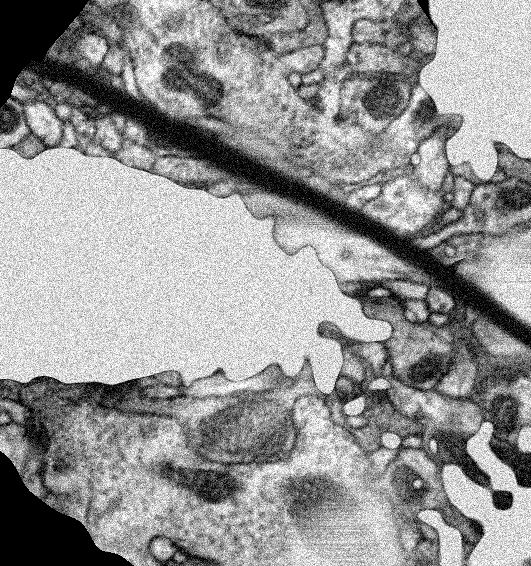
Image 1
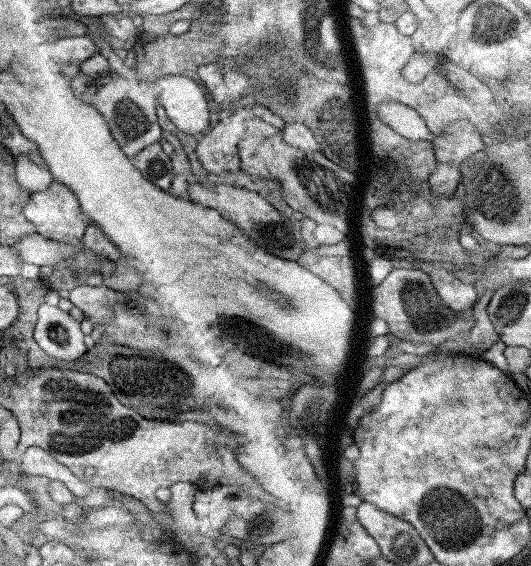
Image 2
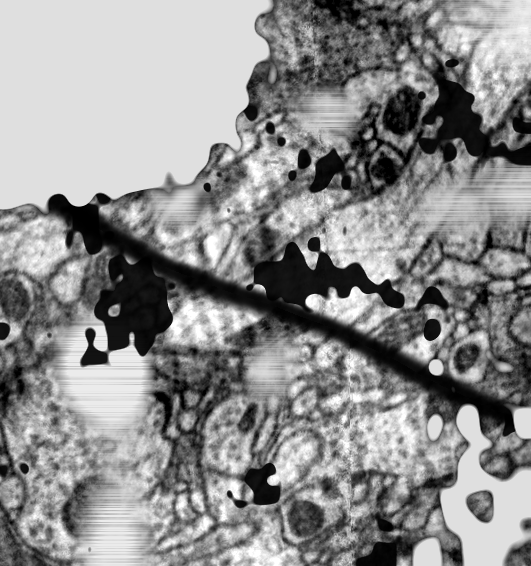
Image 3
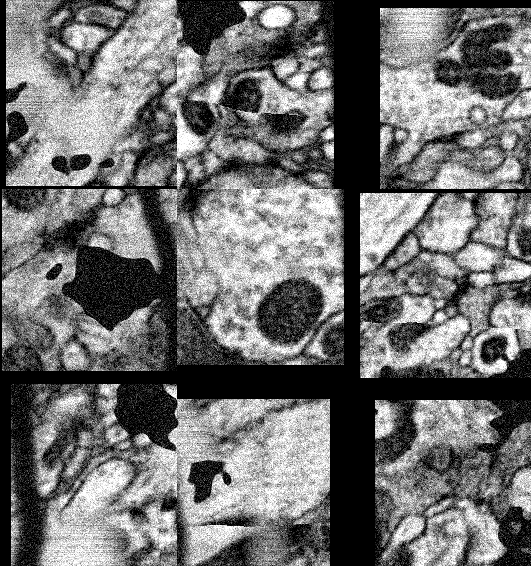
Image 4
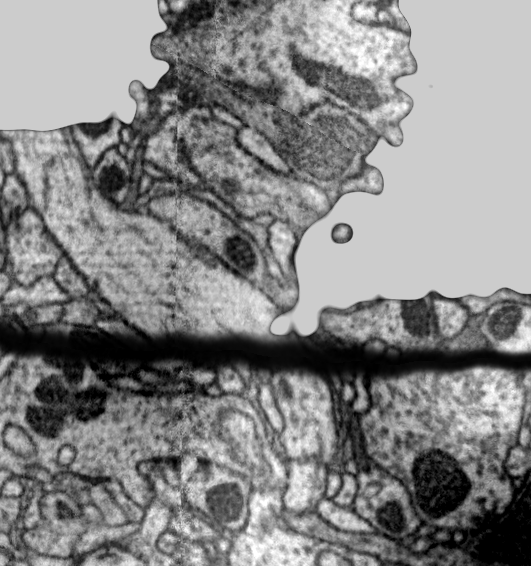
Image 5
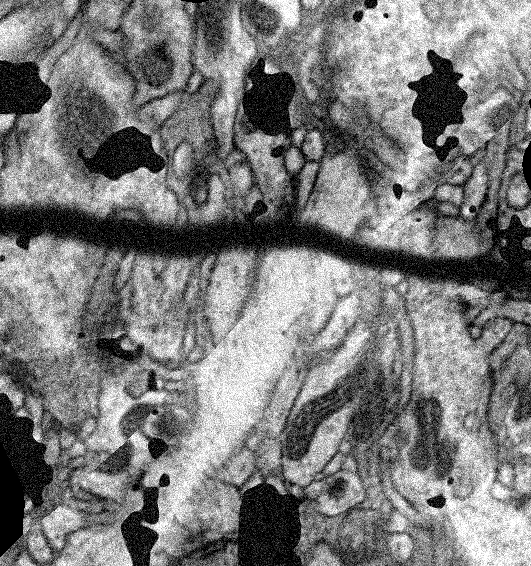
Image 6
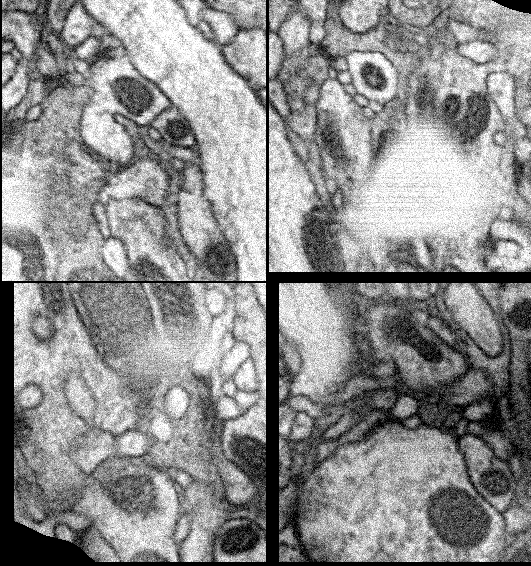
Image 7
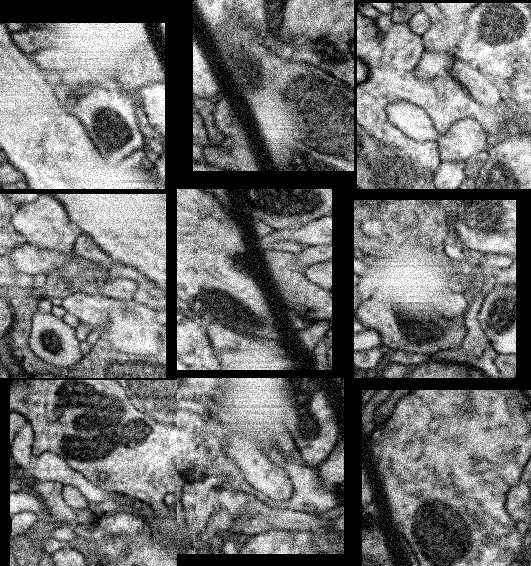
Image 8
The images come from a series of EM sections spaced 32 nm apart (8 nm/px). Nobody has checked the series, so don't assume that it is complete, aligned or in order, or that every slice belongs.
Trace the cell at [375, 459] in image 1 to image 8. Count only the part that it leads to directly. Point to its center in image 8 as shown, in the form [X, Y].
[448, 177]

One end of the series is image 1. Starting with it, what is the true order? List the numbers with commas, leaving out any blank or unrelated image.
1, 6, 5, 3, 4, 7, 2, 8

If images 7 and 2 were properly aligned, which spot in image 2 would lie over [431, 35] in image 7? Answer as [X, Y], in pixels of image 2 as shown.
[4, 381]

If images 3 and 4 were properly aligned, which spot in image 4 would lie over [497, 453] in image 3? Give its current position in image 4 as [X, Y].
[510, 117]

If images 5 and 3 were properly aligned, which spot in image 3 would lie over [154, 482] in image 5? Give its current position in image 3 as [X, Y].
[376, 493]

